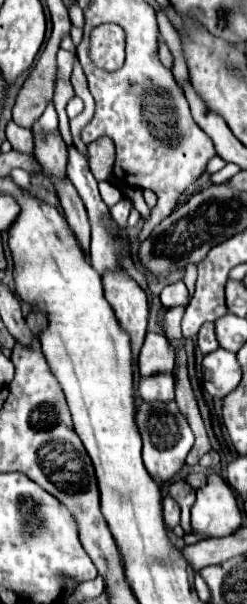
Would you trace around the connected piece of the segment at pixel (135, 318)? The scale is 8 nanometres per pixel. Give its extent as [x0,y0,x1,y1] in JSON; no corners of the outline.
[103,271,147,363]

